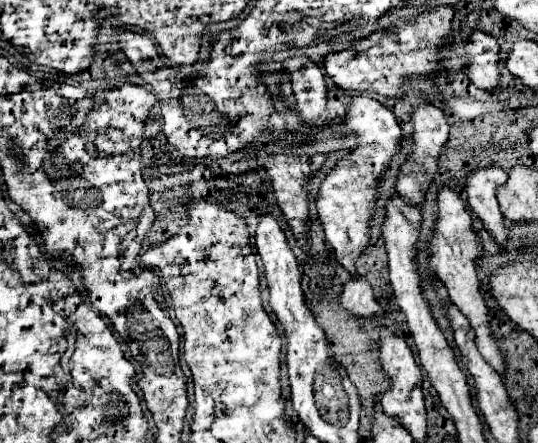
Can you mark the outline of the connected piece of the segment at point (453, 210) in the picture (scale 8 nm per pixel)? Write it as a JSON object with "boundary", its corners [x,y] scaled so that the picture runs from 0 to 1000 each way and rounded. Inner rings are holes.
{"boundary":[[[831,420],[816,429],[816,497],[809,506],[809,528],[801,537],[801,605],[812,619],[812,628],[827,641],[838,682],[872,718],[879,745],[883,745],[883,777],[894,795],[894,804],[939,853],[939,808],[928,790],[913,727],[909,727],[909,695],[898,668],[894,632],[887,628],[887,591],[898,582],[898,555],[894,537],[879,519],[879,492],[864,465],[864,456]]]}

